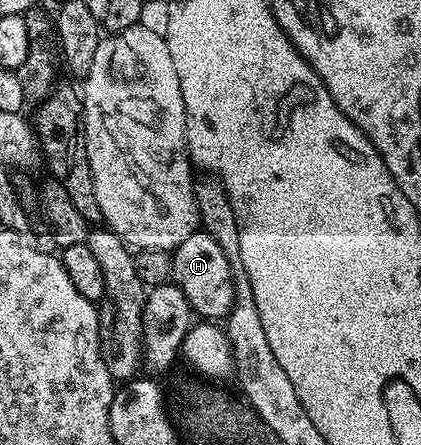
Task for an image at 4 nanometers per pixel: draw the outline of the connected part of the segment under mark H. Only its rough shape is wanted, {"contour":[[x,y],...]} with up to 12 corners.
{"contour":[[198,228],[171,251],[193,315],[224,320],[236,289],[218,240]]}

